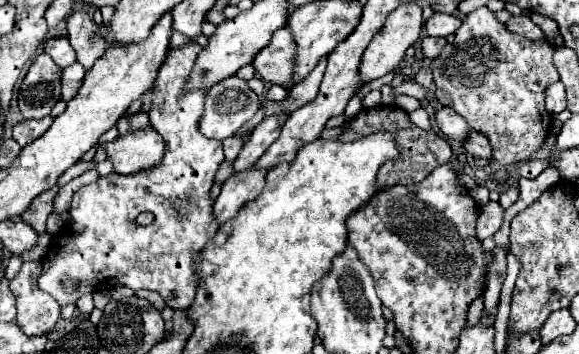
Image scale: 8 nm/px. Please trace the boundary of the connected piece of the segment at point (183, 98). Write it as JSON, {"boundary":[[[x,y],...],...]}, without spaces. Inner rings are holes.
{"boundary":[[[187,43],[187,45],[179,47],[179,49],[171,49],[171,51],[167,53],[165,63],[163,63],[161,69],[159,69],[157,79],[155,79],[155,89],[157,89],[157,93],[155,93],[155,99],[153,99],[153,109],[149,111],[149,119],[151,119],[151,127],[157,129],[159,135],[165,139],[165,149],[167,149],[167,151],[165,151],[165,157],[163,157],[163,165],[159,165],[157,169],[141,171],[133,175],[109,173],[109,175],[105,175],[105,177],[99,177],[95,183],[85,185],[85,187],[81,187],[79,191],[75,191],[75,195],[73,195],[73,199],[71,199],[71,205],[69,205],[71,229],[63,229],[63,231],[57,235],[57,241],[51,245],[47,257],[43,259],[43,273],[41,273],[41,277],[39,277],[39,287],[41,287],[45,293],[53,295],[53,297],[59,301],[61,307],[65,307],[65,305],[69,305],[69,303],[75,303],[75,301],[77,301],[81,295],[85,295],[85,293],[95,293],[95,291],[103,289],[113,289],[107,288],[110,285],[125,285],[125,287],[131,287],[131,289],[135,289],[135,291],[137,291],[137,289],[157,291],[157,293],[165,299],[165,303],[167,303],[169,307],[173,307],[173,309],[185,309],[185,307],[189,307],[189,305],[193,303],[195,293],[197,293],[197,283],[199,283],[199,281],[197,281],[197,271],[195,271],[195,257],[201,253],[201,249],[205,247],[205,243],[215,237],[215,233],[217,233],[217,229],[219,229],[217,221],[213,221],[213,201],[209,199],[209,191],[211,191],[213,177],[215,177],[219,165],[221,165],[223,159],[225,159],[225,157],[223,157],[223,145],[221,145],[221,141],[217,141],[217,139],[207,139],[207,137],[199,131],[199,121],[201,121],[201,115],[203,115],[203,103],[205,103],[207,91],[205,91],[205,89],[187,89],[187,77],[189,77],[191,69],[193,69],[193,65],[195,65],[195,59],[197,59],[197,55],[199,55],[201,51],[203,51],[203,47],[197,45],[197,43]],[[145,211],[153,213],[153,215],[155,215],[155,221],[153,221],[151,225],[147,225],[147,227],[137,227],[137,225],[135,225],[135,219],[137,219],[139,213],[145,213]],[[63,279],[73,279],[73,281],[77,281],[77,283],[79,283],[77,289],[75,289],[73,293],[67,293],[65,287],[63,287]]]}

